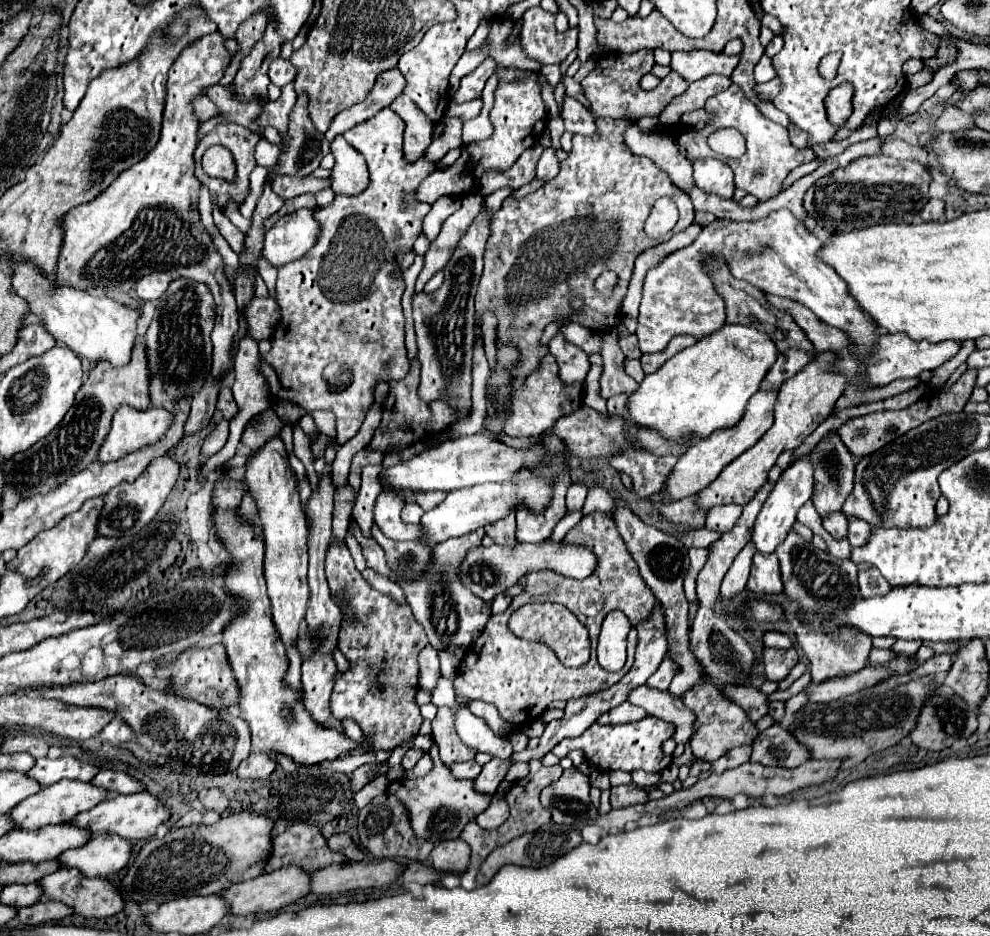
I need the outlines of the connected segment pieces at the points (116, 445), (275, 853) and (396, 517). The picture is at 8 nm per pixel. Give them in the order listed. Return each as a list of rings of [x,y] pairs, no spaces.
[[[120,406],[116,416],[112,418],[112,428],[100,448],[98,460],[112,462],[140,450],[142,446],[150,446],[166,434],[174,422],[174,414],[166,408],[146,408],[134,410],[130,406]]]
[[[294,824],[280,836],[272,838],[272,854],[266,858],[264,874],[280,866],[298,866],[300,870],[316,870],[330,864],[346,862],[344,854],[330,852],[320,830],[310,824]]]
[[[382,492],[376,498],[374,522],[392,540],[418,540],[422,536],[422,526],[404,524],[400,520],[400,510],[402,510],[404,502],[406,500],[402,496],[398,496],[398,494]]]

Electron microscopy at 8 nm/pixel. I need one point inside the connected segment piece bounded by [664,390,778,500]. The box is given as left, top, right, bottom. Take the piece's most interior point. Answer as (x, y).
(707, 458)

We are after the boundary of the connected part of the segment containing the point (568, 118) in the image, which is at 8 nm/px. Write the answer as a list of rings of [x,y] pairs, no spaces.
[[[564,94],[560,116],[562,116],[564,126],[570,134],[586,134],[588,136],[588,134],[594,134],[594,130],[596,130],[594,118],[586,110],[586,106],[568,94]]]

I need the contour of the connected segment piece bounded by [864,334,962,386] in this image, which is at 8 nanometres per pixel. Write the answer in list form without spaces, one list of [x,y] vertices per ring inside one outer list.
[[[884,334],[876,346],[874,358],[866,364],[866,378],[872,386],[884,386],[896,378],[912,378],[922,374],[924,370],[934,370],[938,366],[942,366],[944,362],[948,362],[952,356],[958,354],[962,342],[914,342],[908,334]]]

